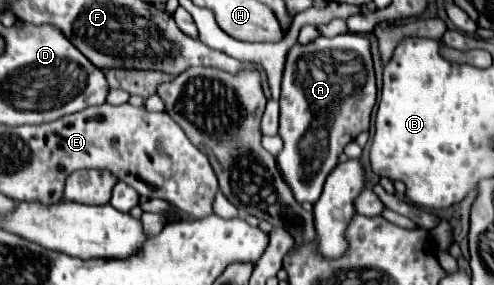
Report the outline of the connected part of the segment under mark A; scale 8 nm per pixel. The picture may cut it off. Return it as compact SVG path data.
M344 33L338 37L318 37L306 47L294 45L286 59L282 95L280 95L280 137L284 141L276 161L282 169L286 183L290 185L298 203L316 203L326 177L338 165L338 155L344 145L354 141L358 133L368 129L370 113L376 103L376 81L370 55L370 41L356 33Z

